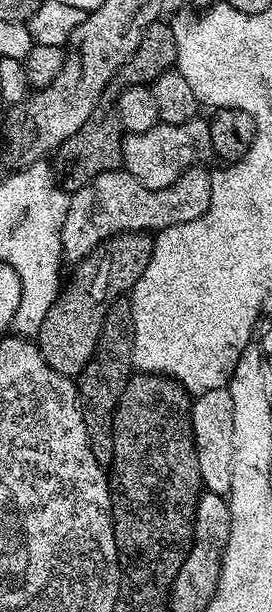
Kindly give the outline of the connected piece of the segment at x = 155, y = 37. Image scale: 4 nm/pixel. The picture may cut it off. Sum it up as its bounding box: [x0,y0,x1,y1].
[61,20,177,192]

